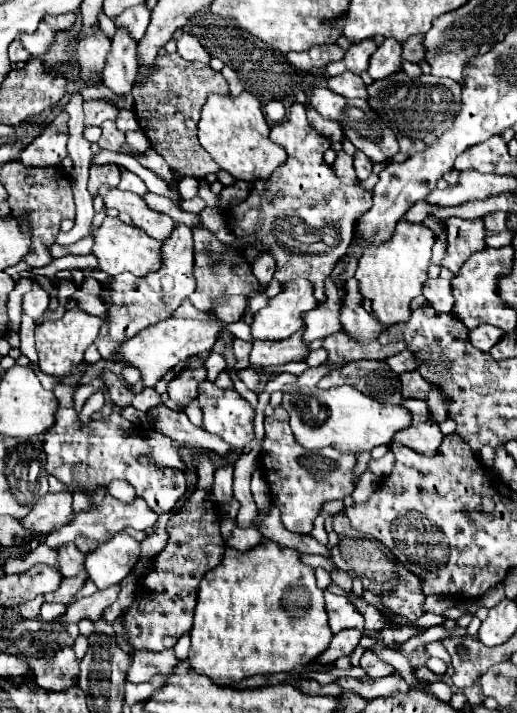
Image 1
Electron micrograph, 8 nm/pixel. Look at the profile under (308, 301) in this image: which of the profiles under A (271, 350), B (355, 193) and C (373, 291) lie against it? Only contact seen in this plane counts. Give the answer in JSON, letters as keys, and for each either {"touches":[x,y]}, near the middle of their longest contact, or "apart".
{"A":{"touches":[279,339]},"B":{"touches":[309,283]},"C":"apart"}

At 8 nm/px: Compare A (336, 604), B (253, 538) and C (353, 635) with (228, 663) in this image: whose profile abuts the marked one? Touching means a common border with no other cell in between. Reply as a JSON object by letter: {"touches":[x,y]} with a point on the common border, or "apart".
{"A":{"touches":[327,614]},"B":{"touches":[245,550]},"C":{"touches":[326,649]}}

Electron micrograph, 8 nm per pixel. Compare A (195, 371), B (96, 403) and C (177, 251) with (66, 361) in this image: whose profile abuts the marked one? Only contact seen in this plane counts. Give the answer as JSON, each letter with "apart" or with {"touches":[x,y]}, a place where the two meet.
{"A":"apart","B":"apart","C":{"touches":[98,333]}}

